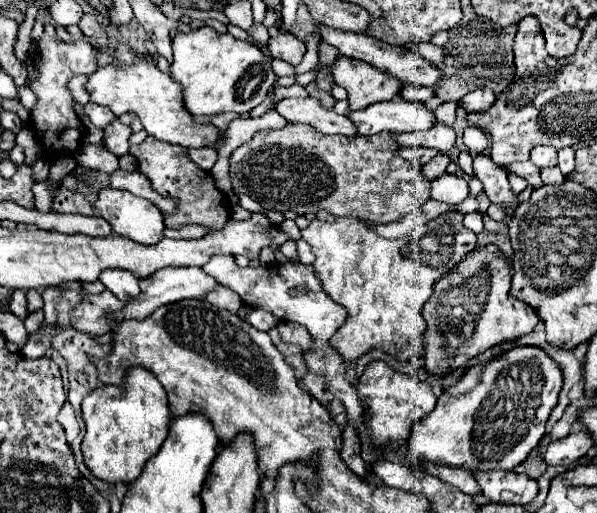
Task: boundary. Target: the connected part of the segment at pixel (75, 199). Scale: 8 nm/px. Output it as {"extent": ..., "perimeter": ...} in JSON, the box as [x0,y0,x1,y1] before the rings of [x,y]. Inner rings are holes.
{"extent":[55,188,95,216],"perimeter":[[[59,188],[57,198],[55,198],[55,212],[71,212],[71,214],[85,214],[85,216],[95,216],[95,208],[91,202],[81,194],[81,192],[69,192],[65,188]]]}

